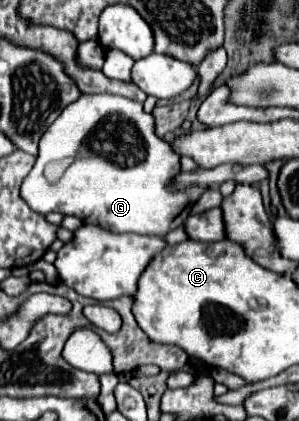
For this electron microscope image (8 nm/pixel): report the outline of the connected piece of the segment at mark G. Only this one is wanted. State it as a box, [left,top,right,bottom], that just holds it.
[20,94,208,236]

